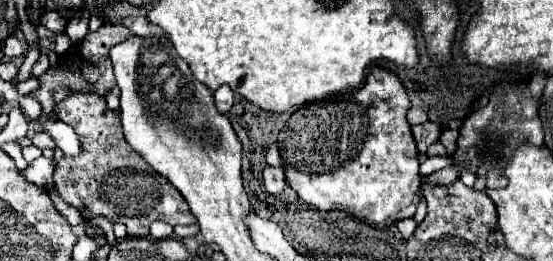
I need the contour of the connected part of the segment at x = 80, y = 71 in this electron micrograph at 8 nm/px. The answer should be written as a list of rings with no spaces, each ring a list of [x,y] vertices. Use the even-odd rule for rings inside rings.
[[[105,22],[97,32],[89,32],[85,36],[85,40],[73,48],[73,62],[71,60],[65,60],[63,64],[57,66],[57,70],[49,70],[45,72],[43,76],[39,76],[39,82],[41,82],[41,88],[37,92],[33,92],[31,96],[37,98],[43,106],[43,114],[45,116],[51,116],[53,114],[53,90],[57,90],[59,86],[69,86],[73,90],[81,90],[81,92],[95,92],[95,94],[101,94],[105,96],[107,90],[111,90],[115,86],[115,78],[113,78],[113,70],[111,70],[111,62],[107,58],[109,54],[109,48],[115,46],[117,42],[121,40],[127,40],[129,36],[133,36],[125,26],[115,26],[115,24],[109,24]]]

